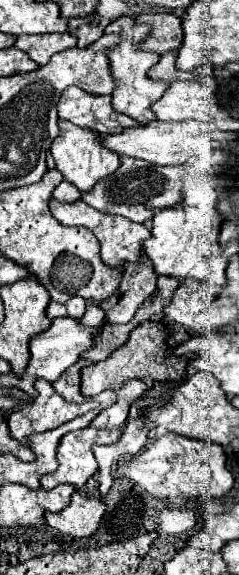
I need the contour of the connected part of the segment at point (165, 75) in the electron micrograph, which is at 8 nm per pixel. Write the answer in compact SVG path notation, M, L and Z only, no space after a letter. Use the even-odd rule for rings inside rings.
M174 53L160 55L160 61L148 71L148 77L164 81L164 83L174 83L174 81L184 81L184 79L196 77L194 73L182 73L182 71L178 71L176 65L174 65L174 61L176 61Z

